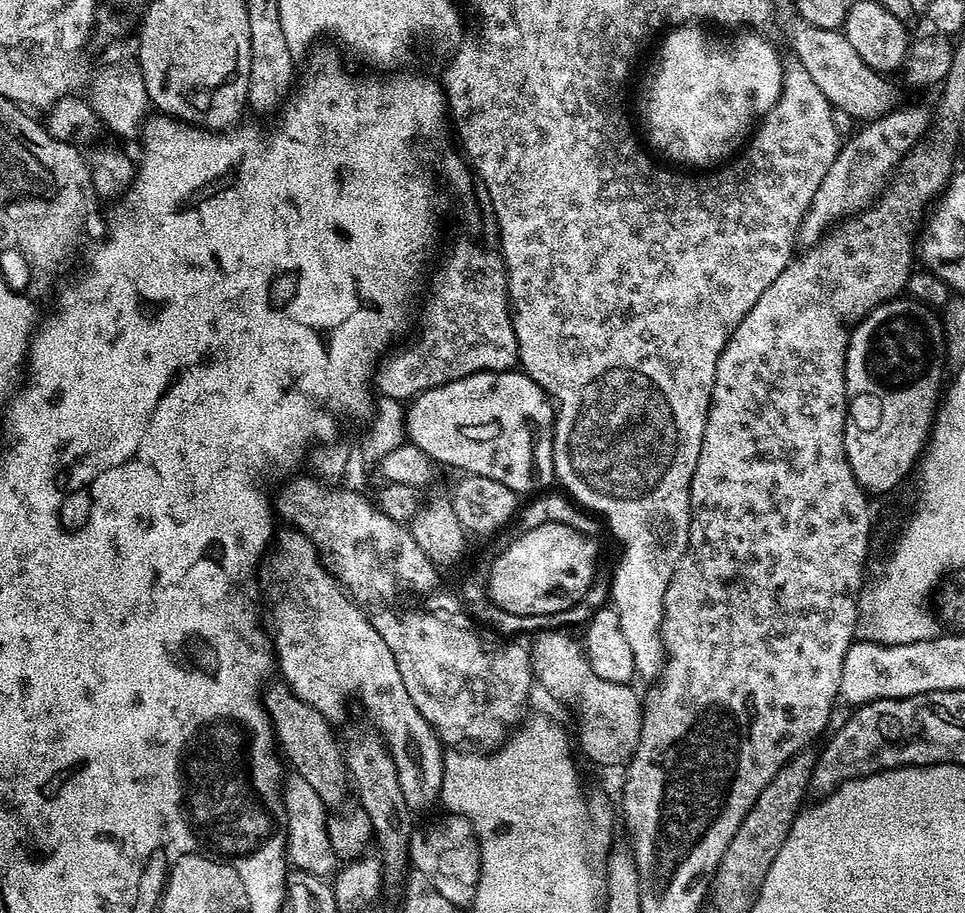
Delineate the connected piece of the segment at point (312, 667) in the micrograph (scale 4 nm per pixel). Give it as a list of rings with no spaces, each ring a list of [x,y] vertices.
[[[299,530],[284,532],[275,537],[274,547],[268,560],[268,573],[264,580],[272,584],[268,588],[266,604],[272,607],[272,628],[274,633],[274,652],[278,657],[278,672],[281,672],[283,683],[291,688],[292,693],[312,704],[330,722],[344,712],[348,704],[348,696],[360,700],[362,707],[368,711],[375,727],[384,737],[388,752],[394,758],[394,766],[398,769],[398,782],[402,786],[402,794],[408,807],[413,810],[428,808],[440,800],[442,778],[444,777],[445,749],[436,732],[422,718],[418,706],[410,702],[410,694],[406,694],[406,686],[402,683],[402,674],[398,674],[398,662],[394,662],[394,654],[390,654],[390,646],[382,642],[382,634],[374,630],[367,614],[359,604],[344,590],[339,580],[326,567],[325,561],[316,550],[311,537]]]

